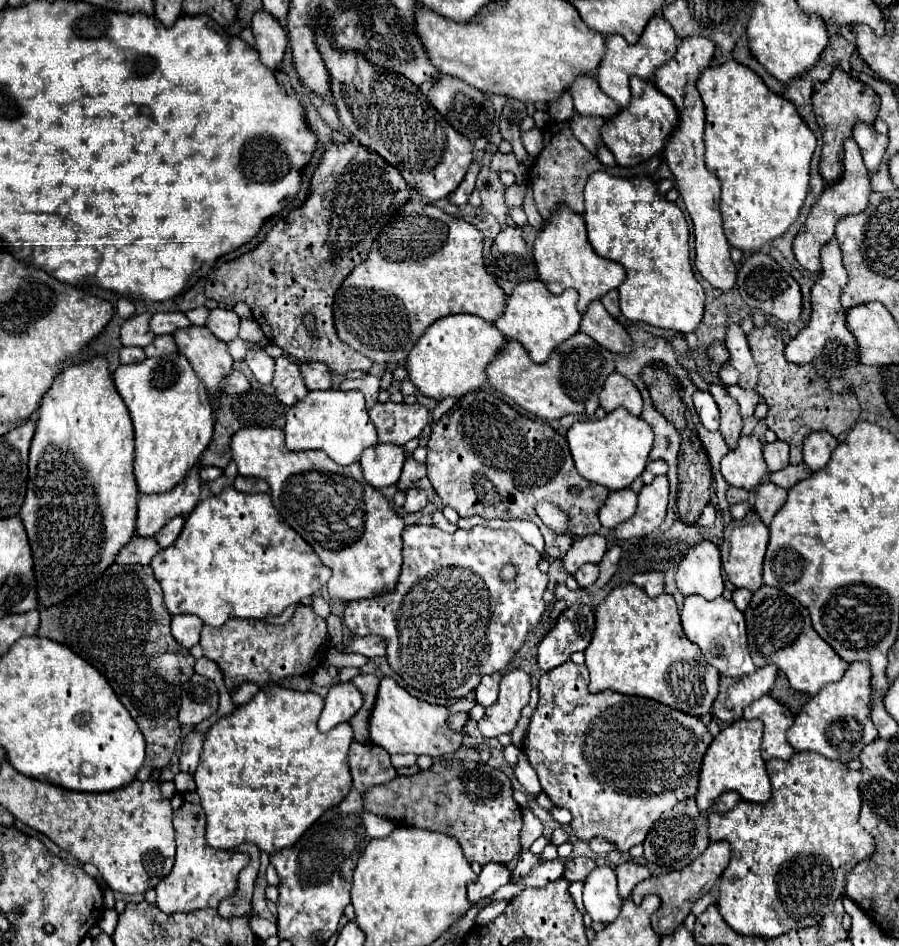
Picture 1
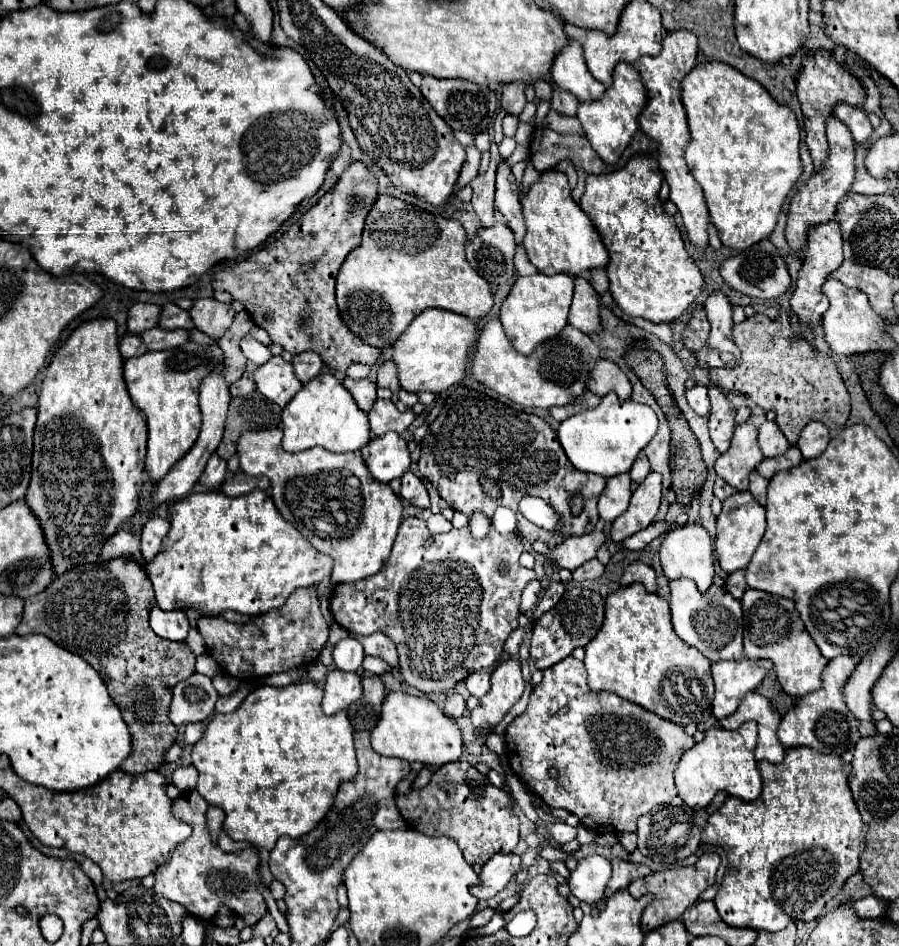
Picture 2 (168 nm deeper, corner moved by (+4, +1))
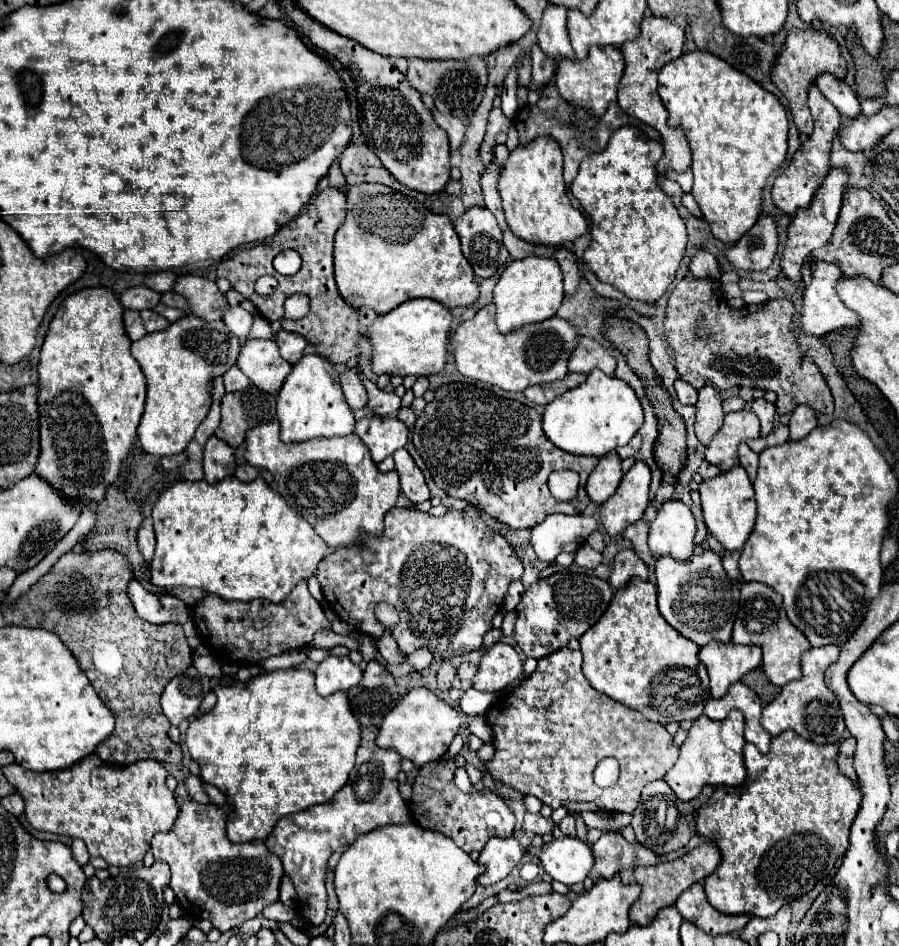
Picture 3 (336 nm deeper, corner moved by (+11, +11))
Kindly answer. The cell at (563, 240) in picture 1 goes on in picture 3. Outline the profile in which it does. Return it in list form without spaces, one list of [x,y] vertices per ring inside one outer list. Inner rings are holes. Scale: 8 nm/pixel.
[[[537,137],[531,143],[517,145],[515,151],[509,153],[509,159],[499,171],[497,189],[501,197],[501,205],[505,211],[505,219],[513,235],[529,241],[529,243],[541,243],[541,245],[561,245],[565,241],[575,241],[587,231],[587,219],[579,209],[575,209],[567,197],[567,185],[563,181],[563,155],[557,141],[551,137]]]

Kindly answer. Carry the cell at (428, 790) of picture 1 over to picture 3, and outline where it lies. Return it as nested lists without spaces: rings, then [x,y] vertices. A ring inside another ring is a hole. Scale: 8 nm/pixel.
[[[435,761],[419,769],[419,775],[413,785],[413,797],[409,801],[413,821],[425,829],[439,831],[445,837],[453,839],[465,853],[481,851],[491,837],[511,837],[515,827],[515,815],[505,805],[505,801],[489,789],[463,793],[453,783],[453,773],[453,761]]]

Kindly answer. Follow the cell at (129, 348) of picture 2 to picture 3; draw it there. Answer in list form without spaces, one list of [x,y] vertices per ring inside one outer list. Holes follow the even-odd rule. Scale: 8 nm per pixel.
[[[133,309],[125,311],[125,329],[127,329],[127,335],[129,335],[131,341],[137,341],[147,333],[145,327],[143,327],[141,315],[137,311],[133,311]]]

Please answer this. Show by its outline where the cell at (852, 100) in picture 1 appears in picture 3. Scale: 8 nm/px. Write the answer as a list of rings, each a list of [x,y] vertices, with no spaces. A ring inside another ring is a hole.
[[[791,29],[787,33],[783,51],[777,55],[771,67],[771,81],[787,97],[791,113],[793,113],[793,121],[799,127],[803,137],[811,135],[813,131],[813,119],[807,109],[807,91],[809,91],[809,85],[815,83],[819,73],[833,73],[837,79],[845,77],[845,59],[839,53],[837,41],[823,29],[821,31],[819,29]]]

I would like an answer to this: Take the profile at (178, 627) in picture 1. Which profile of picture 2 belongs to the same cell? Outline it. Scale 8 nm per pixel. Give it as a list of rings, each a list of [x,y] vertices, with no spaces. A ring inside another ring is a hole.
[[[152,607],[150,627],[162,639],[184,641],[190,631],[190,621],[184,611],[162,611],[160,607]]]

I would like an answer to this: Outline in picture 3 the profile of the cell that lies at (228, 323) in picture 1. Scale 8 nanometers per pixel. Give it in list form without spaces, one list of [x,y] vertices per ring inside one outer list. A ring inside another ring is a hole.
[[[183,275],[177,277],[173,291],[181,293],[189,301],[189,311],[201,319],[215,321],[221,319],[227,309],[225,293],[217,289],[217,285],[199,275]]]

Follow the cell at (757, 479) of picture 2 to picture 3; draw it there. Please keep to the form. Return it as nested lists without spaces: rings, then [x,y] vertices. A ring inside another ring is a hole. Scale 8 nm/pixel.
[[[741,443],[741,445],[739,445],[739,459],[741,459],[741,465],[745,467],[749,479],[753,481],[753,479],[755,479],[755,473],[757,473],[757,459],[759,459],[757,453],[753,453],[753,451],[747,447],[747,443]]]

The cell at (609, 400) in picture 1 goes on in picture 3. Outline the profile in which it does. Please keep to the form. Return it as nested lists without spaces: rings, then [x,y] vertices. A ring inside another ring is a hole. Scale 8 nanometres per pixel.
[[[579,335],[577,337],[577,349],[573,351],[573,357],[569,357],[569,371],[589,373],[595,367],[601,369],[603,373],[613,375],[615,357],[603,345],[599,345],[595,339]]]

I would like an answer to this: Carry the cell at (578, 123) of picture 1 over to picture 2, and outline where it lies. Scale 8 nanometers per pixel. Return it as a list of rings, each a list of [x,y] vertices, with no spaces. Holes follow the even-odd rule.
[[[552,83],[552,89],[554,89],[552,109],[556,109],[560,115],[576,117],[576,113],[578,113],[578,101],[574,97],[570,97],[566,91],[562,91],[560,87],[556,87],[554,83]]]

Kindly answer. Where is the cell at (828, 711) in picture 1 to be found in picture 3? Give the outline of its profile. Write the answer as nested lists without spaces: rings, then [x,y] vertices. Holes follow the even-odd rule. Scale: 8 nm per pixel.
[[[823,645],[817,649],[809,649],[801,655],[803,677],[799,681],[789,681],[787,685],[783,685],[779,695],[763,709],[761,725],[769,735],[775,737],[787,729],[793,729],[795,733],[799,733],[801,737],[805,737],[817,745],[839,743],[839,739],[843,737],[843,731],[845,731],[843,715],[841,715],[841,709],[839,709],[835,695],[823,683],[825,669],[833,661],[837,661],[837,657],[839,657],[837,645]]]

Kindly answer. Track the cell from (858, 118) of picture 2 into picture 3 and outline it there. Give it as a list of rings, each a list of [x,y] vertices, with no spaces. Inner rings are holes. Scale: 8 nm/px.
[[[821,73],[815,79],[817,87],[821,89],[821,93],[837,107],[837,111],[843,117],[857,117],[861,113],[861,105],[859,99],[855,95],[853,89],[849,89],[849,85],[843,79],[833,77],[831,73]]]

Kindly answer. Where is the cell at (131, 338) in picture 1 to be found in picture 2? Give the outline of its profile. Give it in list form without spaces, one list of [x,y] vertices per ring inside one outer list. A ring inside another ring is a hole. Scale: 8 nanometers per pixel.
[[[136,303],[128,309],[128,333],[142,335],[142,331],[148,331],[156,327],[160,317],[160,307],[150,303]]]

